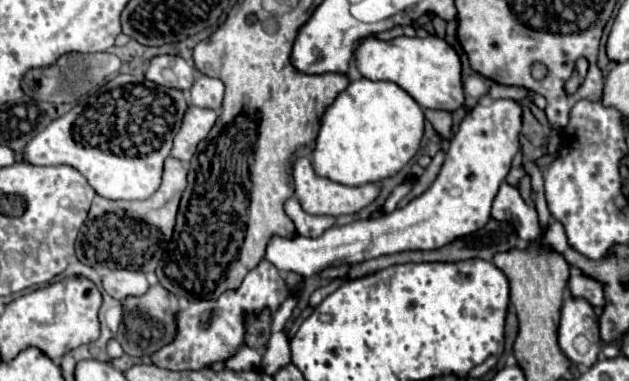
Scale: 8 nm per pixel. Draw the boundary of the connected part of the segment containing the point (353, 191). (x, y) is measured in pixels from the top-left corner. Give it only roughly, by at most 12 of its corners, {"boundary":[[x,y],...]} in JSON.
{"boundary":[[293,164],[295,198],[307,214],[353,214],[371,204],[375,184],[343,186]]}

